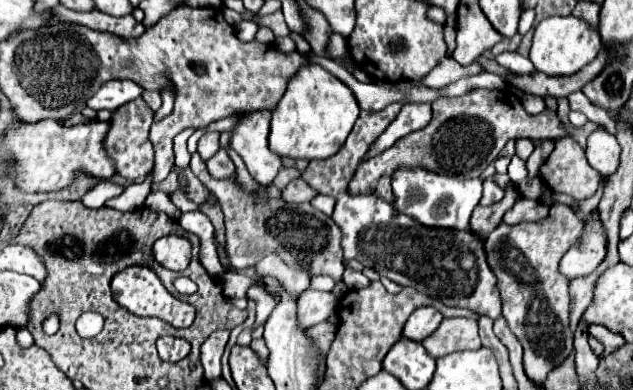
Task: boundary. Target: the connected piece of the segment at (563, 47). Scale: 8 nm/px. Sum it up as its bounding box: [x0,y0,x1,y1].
[530,16,602,76]

